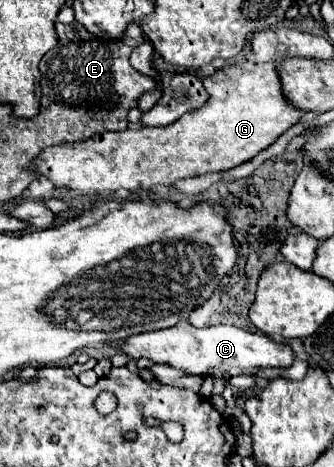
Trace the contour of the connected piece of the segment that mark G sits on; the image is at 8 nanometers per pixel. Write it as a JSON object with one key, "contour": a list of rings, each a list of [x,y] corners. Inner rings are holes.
{"contour":[[[238,61],[234,65],[218,69],[214,75],[204,77],[202,81],[210,95],[210,99],[206,101],[206,107],[200,107],[198,111],[190,111],[182,115],[182,119],[174,121],[168,127],[138,127],[138,129],[94,135],[88,141],[46,147],[32,161],[34,171],[50,179],[56,189],[72,189],[82,195],[114,193],[120,187],[128,189],[130,193],[150,191],[156,185],[174,185],[176,181],[186,179],[186,177],[198,177],[204,173],[226,171],[226,169],[238,167],[250,161],[252,157],[256,157],[268,145],[272,145],[282,133],[286,133],[302,117],[302,111],[298,111],[296,107],[290,107],[286,103],[286,97],[282,95],[282,83],[278,83],[276,63]]]}

